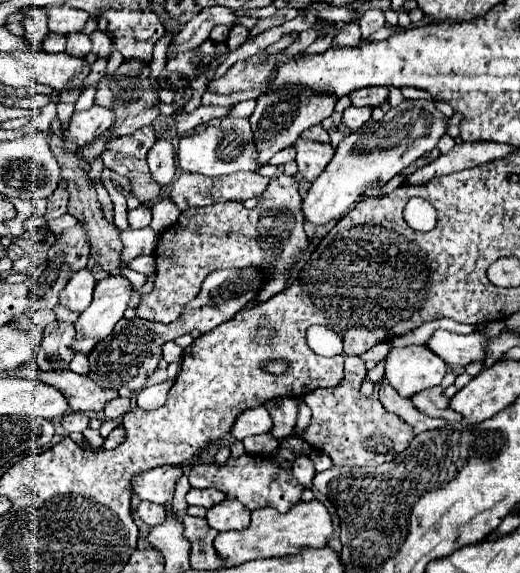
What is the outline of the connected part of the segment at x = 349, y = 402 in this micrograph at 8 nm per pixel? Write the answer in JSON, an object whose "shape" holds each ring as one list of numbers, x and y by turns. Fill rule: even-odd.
{"shape":[[359,357,345,359,345,377,337,387,331,389,313,389,305,395,305,403,299,405,299,417,295,431,303,431,301,435,305,441,321,449,333,459,333,465,345,467,367,467,367,465,381,465,393,461,399,453,403,453,411,439,413,429,401,421,397,415,387,413,381,401,373,397,363,397,359,387,365,379,365,363],[309,409,311,409,311,423,309,423]]}

